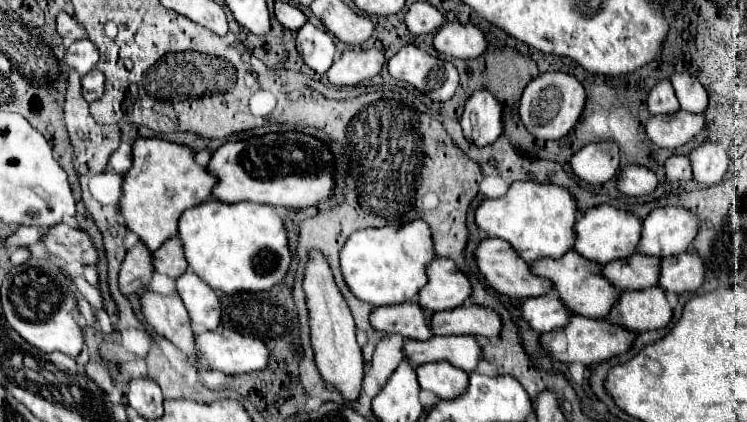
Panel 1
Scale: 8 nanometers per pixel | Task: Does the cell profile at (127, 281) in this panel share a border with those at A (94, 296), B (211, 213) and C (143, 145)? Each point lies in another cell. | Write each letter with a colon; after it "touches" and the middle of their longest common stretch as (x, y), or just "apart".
A: apart
B: apart
C: touches (146, 245)

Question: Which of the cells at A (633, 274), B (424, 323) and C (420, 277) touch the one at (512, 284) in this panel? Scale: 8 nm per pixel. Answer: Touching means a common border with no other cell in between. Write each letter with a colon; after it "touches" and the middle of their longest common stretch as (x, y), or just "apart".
A: apart
B: apart
C: apart

